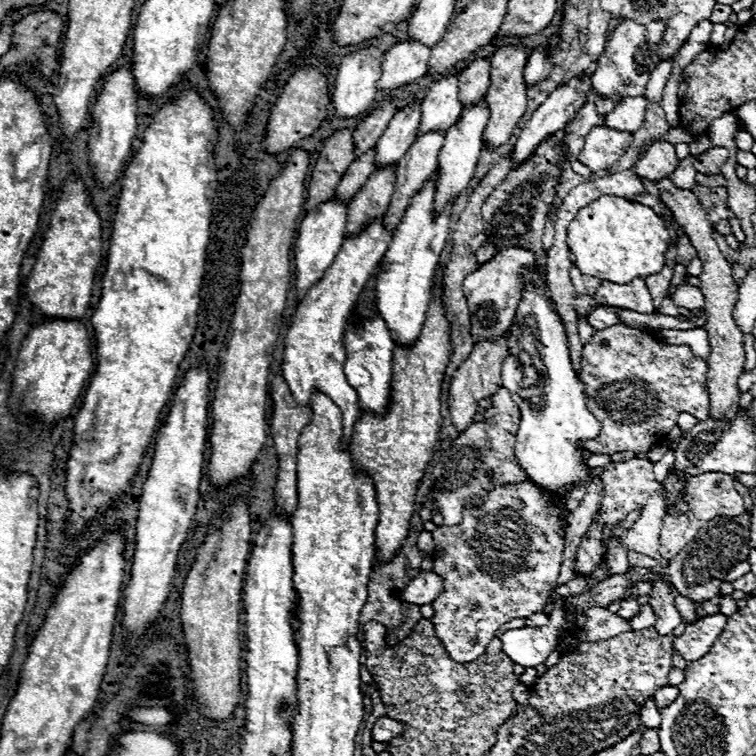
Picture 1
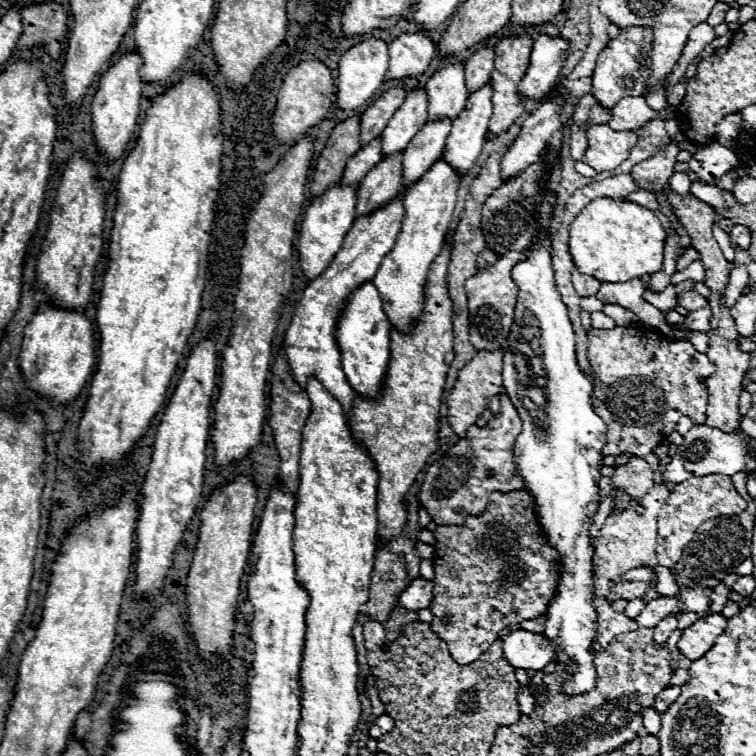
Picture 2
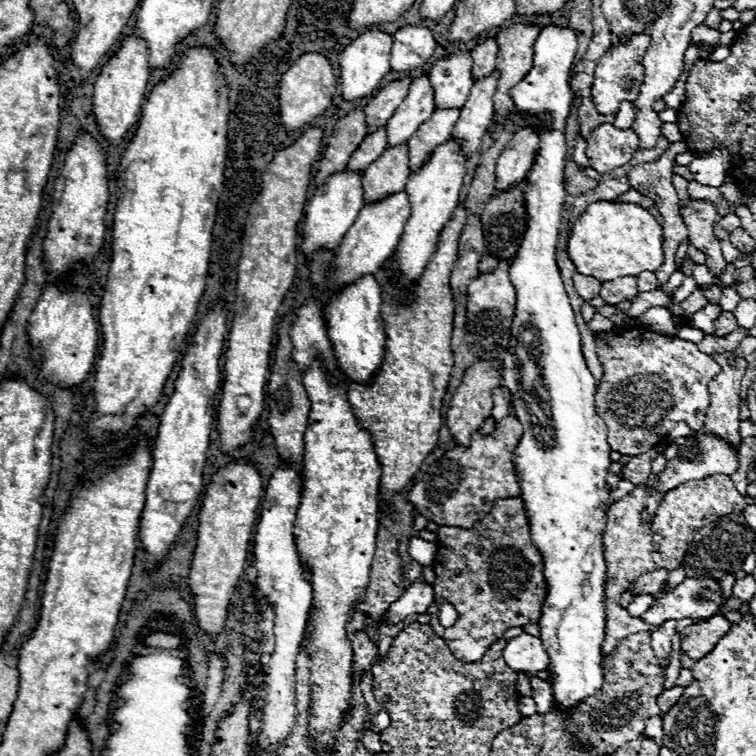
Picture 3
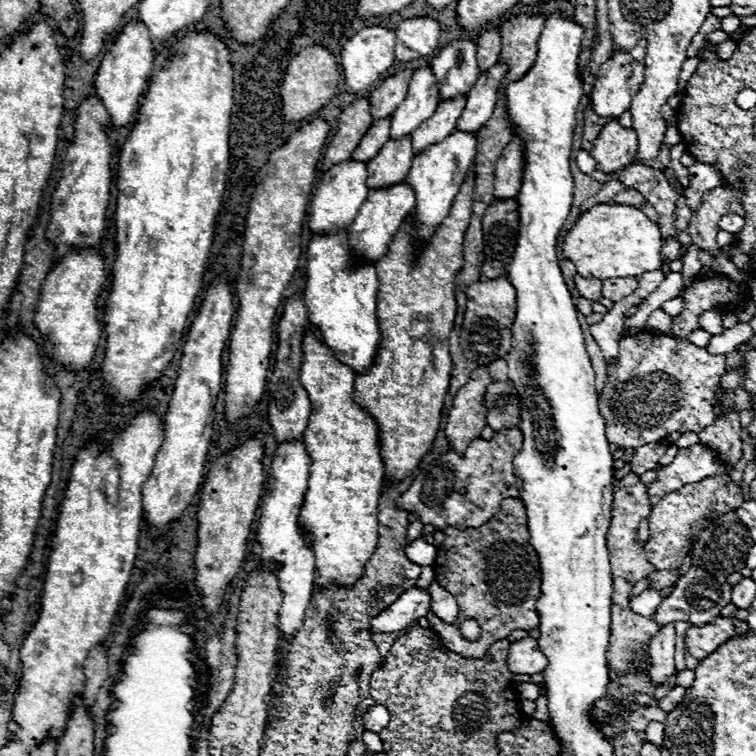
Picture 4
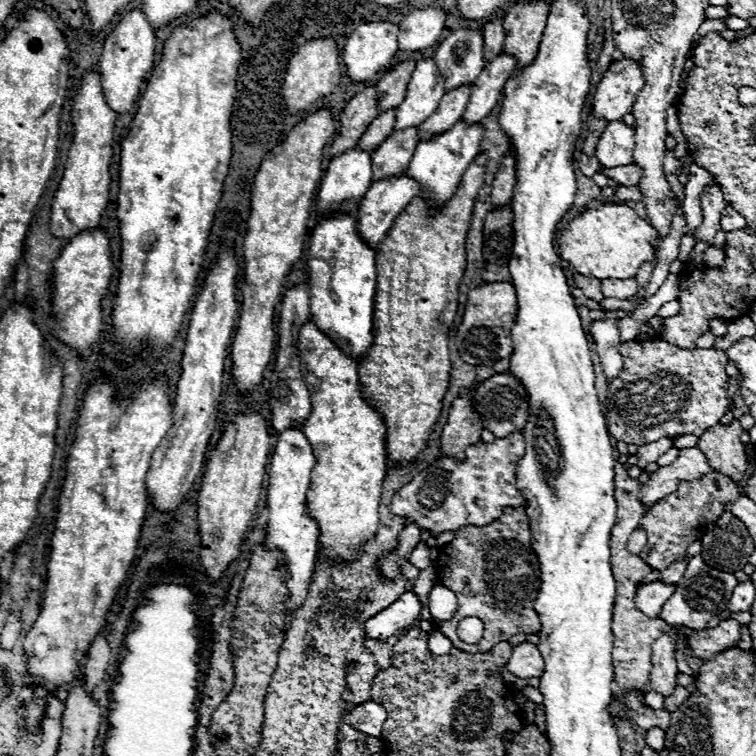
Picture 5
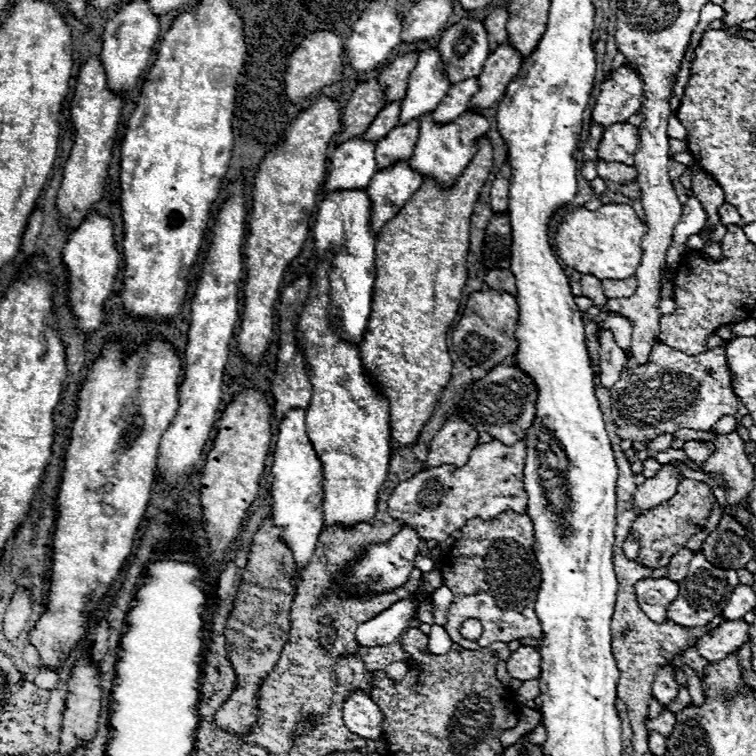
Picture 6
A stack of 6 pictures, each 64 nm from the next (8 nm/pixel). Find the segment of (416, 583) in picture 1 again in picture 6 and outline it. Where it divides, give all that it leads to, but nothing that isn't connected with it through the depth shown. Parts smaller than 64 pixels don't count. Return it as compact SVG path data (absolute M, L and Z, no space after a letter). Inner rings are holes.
M402 598L392 604L392 608L380 612L380 616L360 624L356 630L360 646L384 646L394 642L414 620L416 608L418 604L414 598Z

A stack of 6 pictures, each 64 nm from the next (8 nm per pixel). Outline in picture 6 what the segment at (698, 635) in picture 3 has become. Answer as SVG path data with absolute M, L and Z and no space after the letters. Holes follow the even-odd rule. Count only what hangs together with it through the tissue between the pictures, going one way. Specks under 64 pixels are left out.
M726 620L696 640L696 650L708 662L722 660L748 642L748 624L744 620Z

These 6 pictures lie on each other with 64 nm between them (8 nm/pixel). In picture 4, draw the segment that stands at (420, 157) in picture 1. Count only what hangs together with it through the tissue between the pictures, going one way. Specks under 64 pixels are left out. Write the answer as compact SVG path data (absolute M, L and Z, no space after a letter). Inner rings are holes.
M466 98L456 100L444 100L438 104L436 112L412 132L412 152L418 156L422 150L426 150L430 144L436 144L450 136L456 128L456 120L460 118L462 110L466 106Z

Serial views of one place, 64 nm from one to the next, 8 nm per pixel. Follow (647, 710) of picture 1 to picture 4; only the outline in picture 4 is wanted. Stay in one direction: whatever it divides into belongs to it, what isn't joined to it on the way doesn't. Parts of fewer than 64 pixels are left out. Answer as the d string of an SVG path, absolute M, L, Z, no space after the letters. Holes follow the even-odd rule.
M650 722L648 724L648 728L646 728L646 740L648 742L652 742L652 744L656 744L656 746L660 746L662 744L662 740L664 740L664 726L660 724L660 722Z

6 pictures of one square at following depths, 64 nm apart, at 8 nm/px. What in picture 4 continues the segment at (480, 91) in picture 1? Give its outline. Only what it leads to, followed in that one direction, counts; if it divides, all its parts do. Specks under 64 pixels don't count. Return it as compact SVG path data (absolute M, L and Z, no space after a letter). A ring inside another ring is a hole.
M498 28L482 32L482 36L478 38L478 48L476 48L480 72L488 72L488 68L492 68L492 64L498 62L498 56L500 56L500 32L498 32Z

